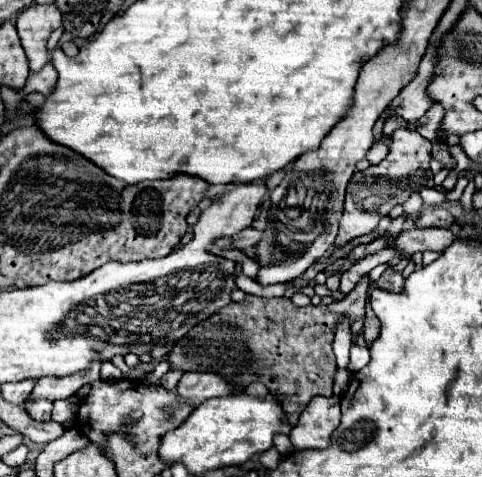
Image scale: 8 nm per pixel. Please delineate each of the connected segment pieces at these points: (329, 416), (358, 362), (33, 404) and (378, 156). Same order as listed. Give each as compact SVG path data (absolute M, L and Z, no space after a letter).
M314 397L302 411L298 425L290 431L290 441L296 449L322 449L330 445L334 429L340 425L340 397Z
M352 345L352 351L350 351L350 365L348 365L348 369L350 369L352 373L356 373L356 371L362 369L368 361L370 361L370 351L368 351L368 347Z
M42 399L42 401L30 401L30 403L26 401L24 409L36 421L51 420L52 401L46 401L46 399Z
M384 141L376 143L376 145L368 151L368 155L366 155L366 159L368 159L372 165L380 163L384 157L386 157L386 143L384 143Z

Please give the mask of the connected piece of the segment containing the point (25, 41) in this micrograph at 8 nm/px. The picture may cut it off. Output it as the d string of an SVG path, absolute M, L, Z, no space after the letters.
M54 3L50 5L30 5L24 9L16 21L18 35L26 57L30 61L30 71L40 71L48 63L46 41L50 33L62 25L62 15Z

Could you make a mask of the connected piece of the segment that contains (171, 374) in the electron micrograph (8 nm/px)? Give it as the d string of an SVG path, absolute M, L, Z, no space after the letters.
M170 370L168 371L161 379L161 385L165 389L172 390L174 389L183 373L178 370Z

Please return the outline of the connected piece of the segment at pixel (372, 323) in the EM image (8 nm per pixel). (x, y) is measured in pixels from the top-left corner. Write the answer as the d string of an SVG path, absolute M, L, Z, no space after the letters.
M368 305L368 309L366 309L366 323L364 323L364 339L370 345L372 341L378 339L378 335L380 335L380 321L378 321L378 317L374 315L374 311Z

